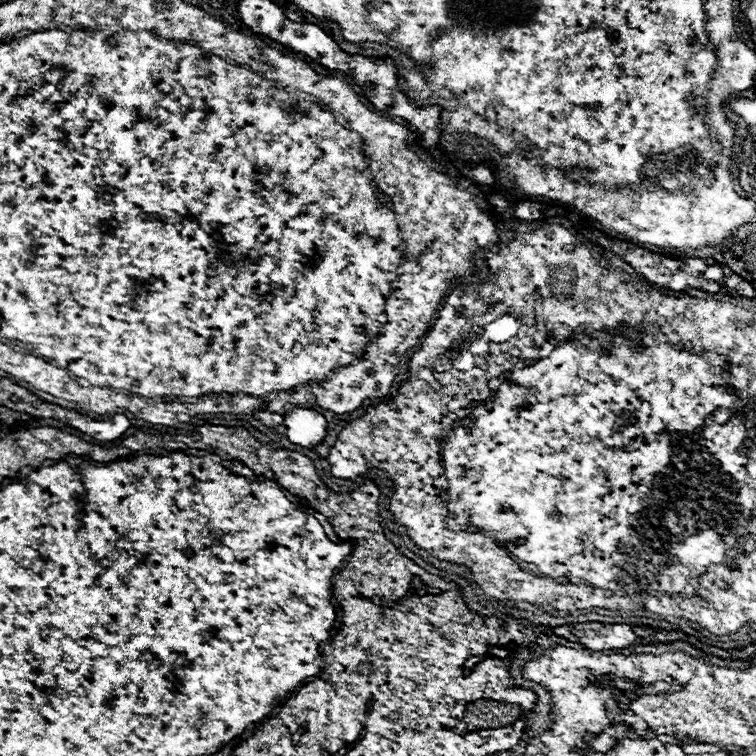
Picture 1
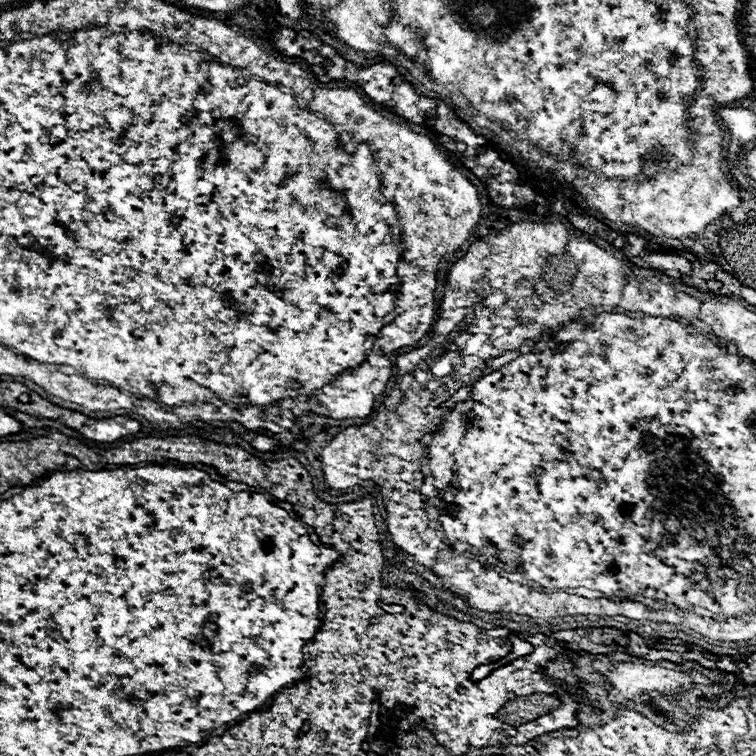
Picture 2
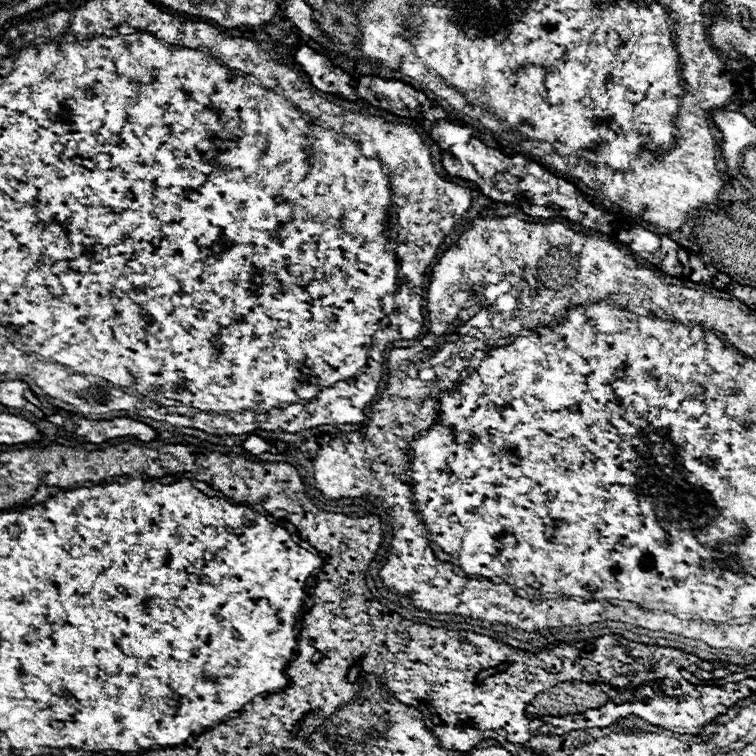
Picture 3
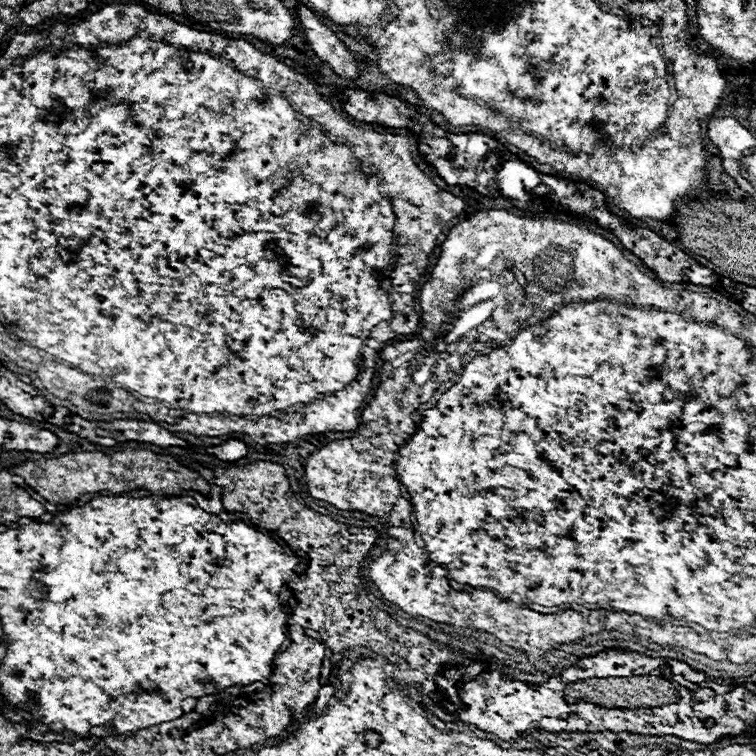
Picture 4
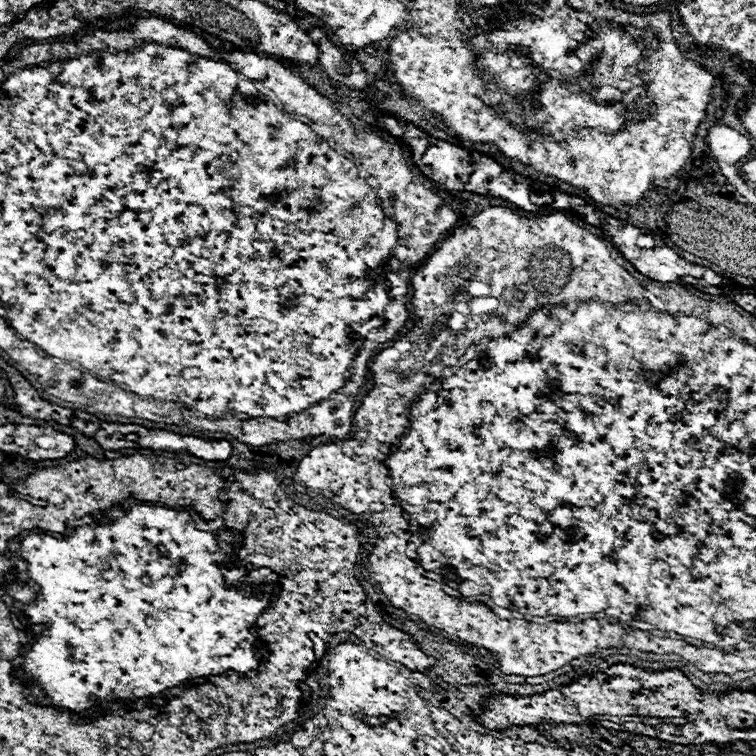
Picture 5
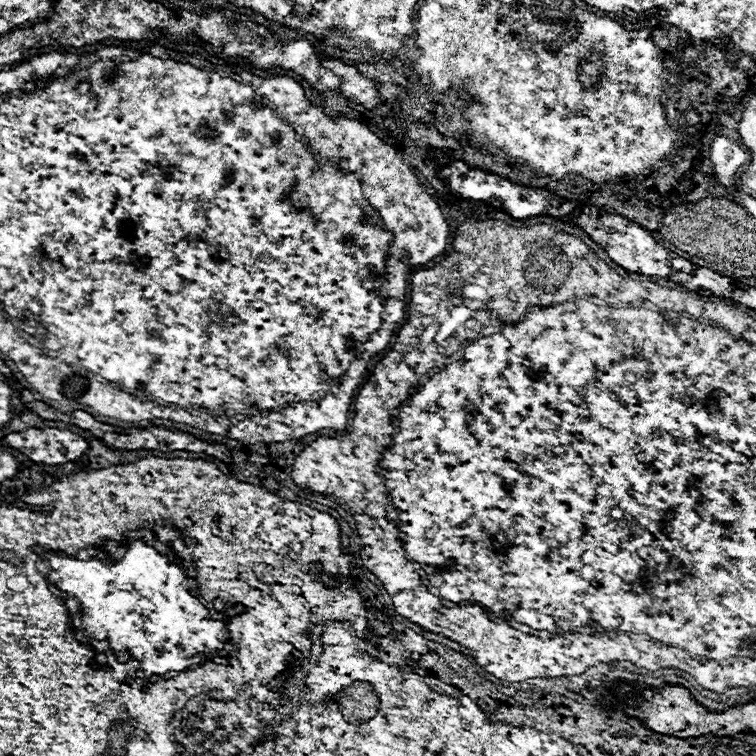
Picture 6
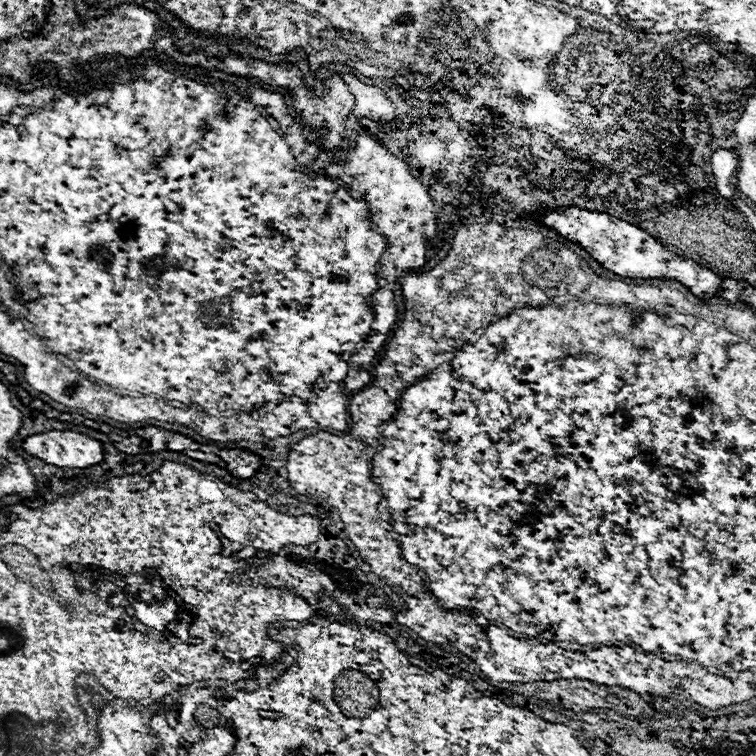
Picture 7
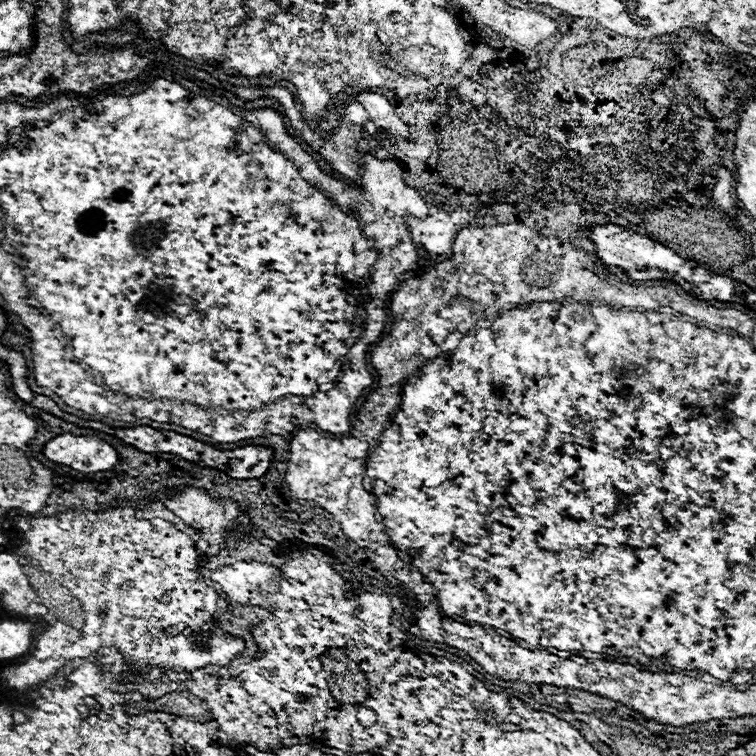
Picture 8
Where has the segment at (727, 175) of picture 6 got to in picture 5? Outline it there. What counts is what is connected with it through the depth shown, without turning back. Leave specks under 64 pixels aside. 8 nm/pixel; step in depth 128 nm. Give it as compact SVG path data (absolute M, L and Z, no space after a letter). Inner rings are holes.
M724 124L712 126L708 130L706 140L708 140L708 146L712 150L712 156L722 164L736 166L738 160L748 156L750 150L752 150L750 138L746 138L738 130L730 128L730 126L724 126Z

